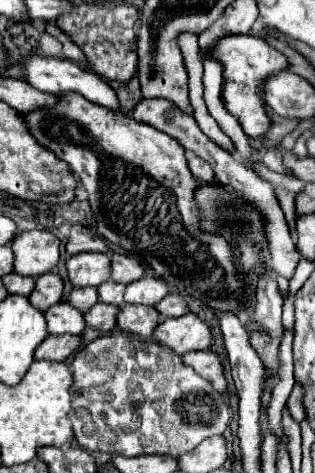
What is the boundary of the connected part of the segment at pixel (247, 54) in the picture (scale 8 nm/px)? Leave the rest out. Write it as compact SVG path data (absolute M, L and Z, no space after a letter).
M226 35L224 39L220 39L220 43L216 43L216 47L212 47L212 51L208 51L208 55L212 55L212 59L218 59L218 63L224 67L224 87L222 87L224 107L230 111L230 115L238 119L248 137L254 139L262 137L270 129L270 119L266 115L264 101L258 89L270 73L286 67L284 55L274 47L270 47L262 37L254 35Z

